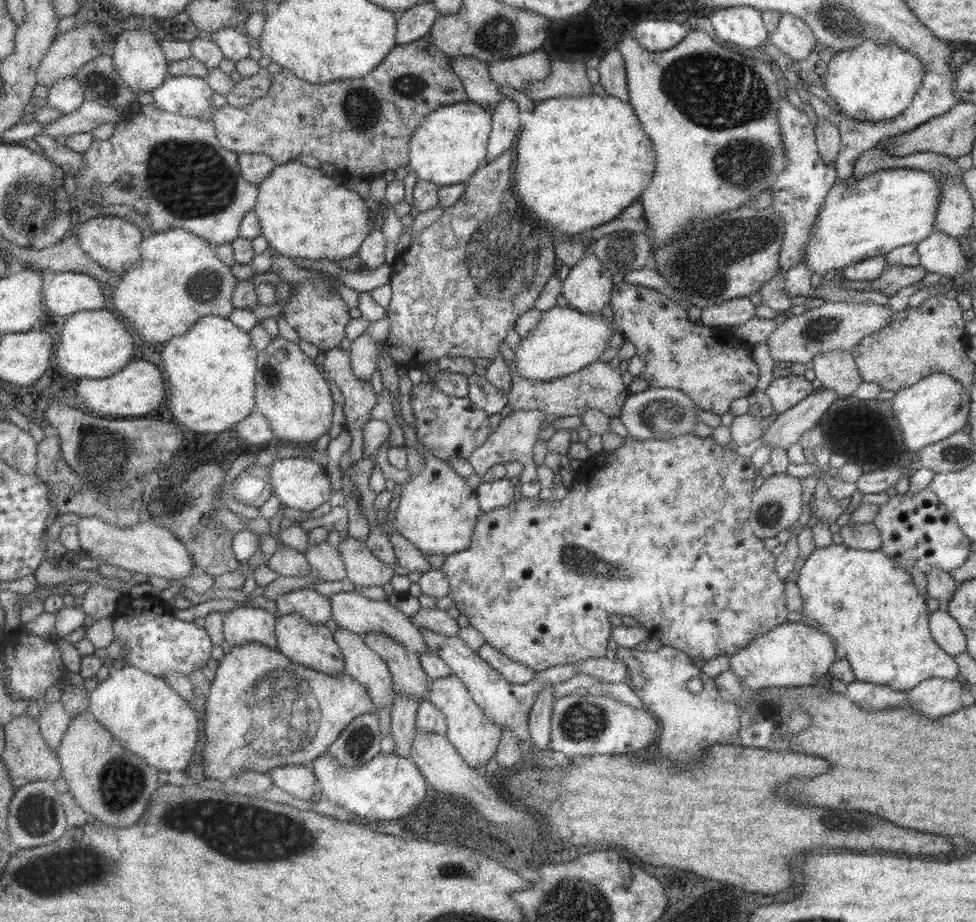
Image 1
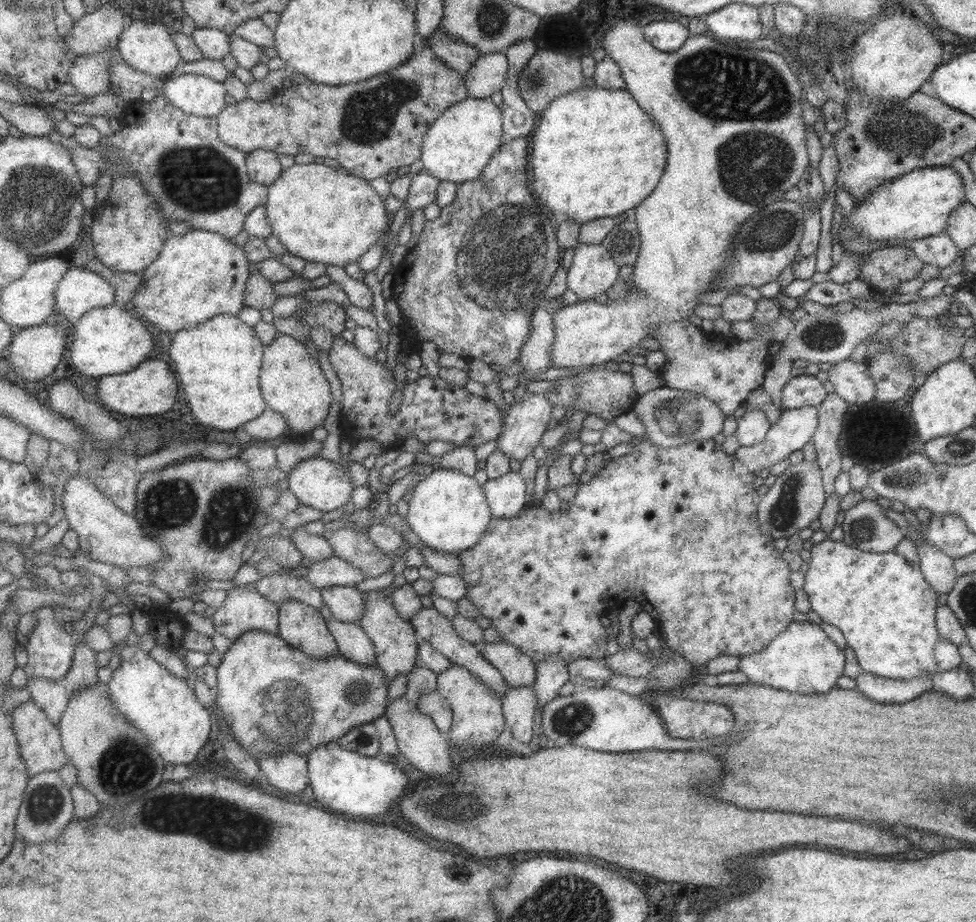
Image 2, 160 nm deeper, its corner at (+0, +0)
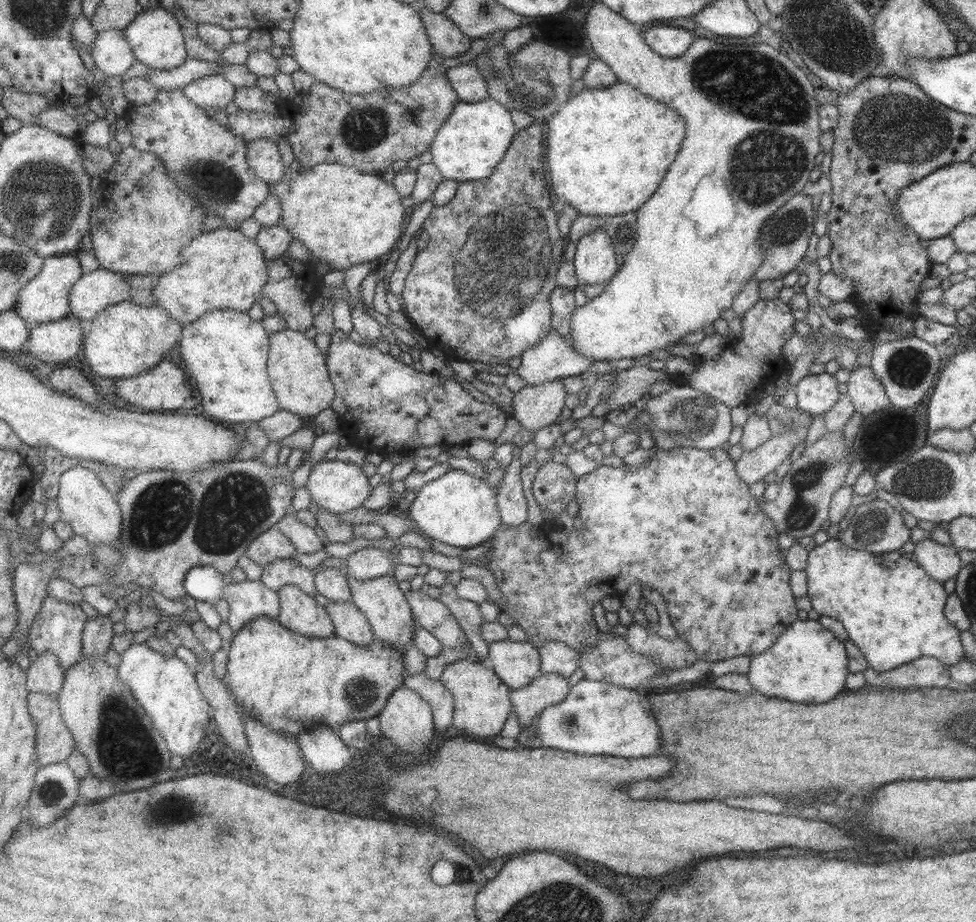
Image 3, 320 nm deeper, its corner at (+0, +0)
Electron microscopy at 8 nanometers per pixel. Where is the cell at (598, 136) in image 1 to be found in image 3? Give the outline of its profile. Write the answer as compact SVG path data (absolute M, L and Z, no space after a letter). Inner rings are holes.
M623 81L599 89L583 88L545 120L547 127L546 178L554 199L563 198L578 214L614 217L637 210L661 183L685 136L683 118Z

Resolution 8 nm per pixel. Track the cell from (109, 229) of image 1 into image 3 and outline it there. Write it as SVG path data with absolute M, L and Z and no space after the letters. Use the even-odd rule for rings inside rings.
M135 146L122 148L110 172L102 178L94 191L94 211L90 238L94 252L103 268L124 275L161 275L171 272L181 264L183 247L198 237L201 224L207 216L204 208L185 192L179 190L177 182L169 175L168 168L157 154L139 150Z

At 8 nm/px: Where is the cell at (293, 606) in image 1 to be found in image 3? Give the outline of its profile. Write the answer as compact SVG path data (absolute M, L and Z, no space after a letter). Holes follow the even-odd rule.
M292 557L275 559L262 568L260 581L269 590L280 590L283 585L295 585L303 594L313 596L314 574L303 565L293 561Z

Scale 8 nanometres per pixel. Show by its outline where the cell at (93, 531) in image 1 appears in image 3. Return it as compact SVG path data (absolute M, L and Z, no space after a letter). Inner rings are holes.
M76 466L64 472L60 482L57 498L60 510L59 518L68 522L76 534L84 537L90 545L118 545L122 537L122 506L117 496L103 484L102 478L94 470L84 466Z

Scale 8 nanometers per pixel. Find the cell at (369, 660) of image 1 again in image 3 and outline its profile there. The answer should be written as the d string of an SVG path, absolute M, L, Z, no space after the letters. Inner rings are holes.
M328 600L325 612L331 620L335 636L359 646L367 646L367 643L374 639L371 626L367 624L363 614L351 602L337 604L337 602Z

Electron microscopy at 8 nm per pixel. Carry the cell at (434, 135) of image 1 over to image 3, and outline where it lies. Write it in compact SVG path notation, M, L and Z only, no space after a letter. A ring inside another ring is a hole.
M488 96L475 102L456 102L443 125L435 132L428 150L440 176L458 184L490 177L493 167L503 159L517 132L511 119L507 107Z

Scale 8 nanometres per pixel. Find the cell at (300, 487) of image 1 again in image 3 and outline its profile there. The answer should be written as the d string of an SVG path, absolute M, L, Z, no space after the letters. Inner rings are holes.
M337 460L319 461L312 465L311 473L303 487L310 494L310 500L315 502L317 507L324 508L333 514L343 514L359 508L369 498L371 486L368 477L365 476L361 467Z

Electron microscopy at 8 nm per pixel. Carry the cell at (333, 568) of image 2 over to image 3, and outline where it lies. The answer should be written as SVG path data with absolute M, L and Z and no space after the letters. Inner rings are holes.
M364 547L351 553L345 559L346 572L343 574L357 580L374 579L389 574L394 568L393 556L389 549L383 550L377 547Z

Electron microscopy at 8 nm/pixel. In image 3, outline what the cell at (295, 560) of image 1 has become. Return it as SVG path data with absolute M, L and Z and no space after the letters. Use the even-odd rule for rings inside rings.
M269 528L254 538L246 548L246 556L263 568L272 560L293 557L295 547L277 528Z

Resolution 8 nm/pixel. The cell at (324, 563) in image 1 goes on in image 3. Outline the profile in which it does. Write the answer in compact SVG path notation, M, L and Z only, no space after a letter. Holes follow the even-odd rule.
M287 512L275 524L283 536L295 547L297 553L311 554L323 547L315 534L314 527L309 527L297 519L295 513Z

